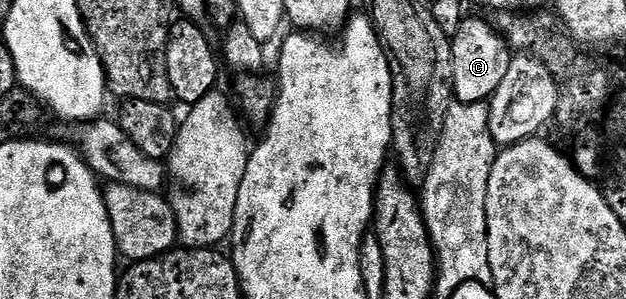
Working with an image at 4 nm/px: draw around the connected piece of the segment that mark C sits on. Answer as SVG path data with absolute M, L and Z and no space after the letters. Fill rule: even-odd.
M467 16L451 39L451 89L458 101L487 102L497 92L497 88L501 88L505 72L509 72L513 50L506 37L496 27L495 30Z

